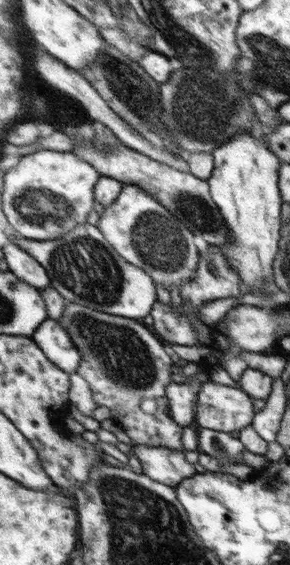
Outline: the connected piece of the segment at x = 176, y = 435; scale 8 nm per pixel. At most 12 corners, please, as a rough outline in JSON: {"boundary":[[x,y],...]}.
{"boundary":[[59,318],[96,404],[134,445],[184,451],[178,358],[143,319]]}

